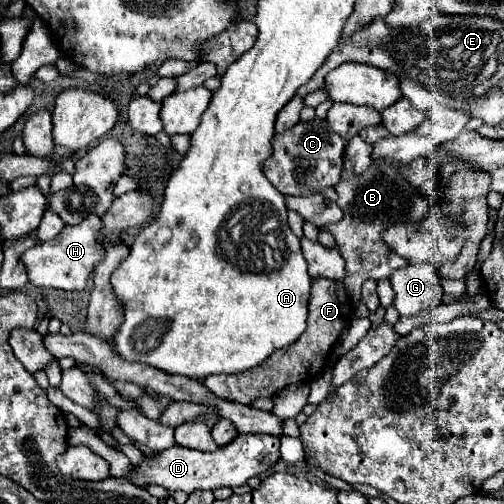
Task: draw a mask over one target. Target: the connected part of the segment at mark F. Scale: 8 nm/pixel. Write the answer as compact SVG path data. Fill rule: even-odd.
M313 278L305 334L293 346L289 346L285 350L277 350L261 366L257 366L253 370L247 370L241 374L231 374L231 376L213 374L213 376L205 378L203 380L205 388L221 400L251 406L253 400L257 400L261 396L273 396L273 394L277 394L277 390L283 390L291 384L311 382L325 368L327 358L329 358L331 350L335 348L333 344L337 344L341 332L349 326L351 310L353 310L353 304L343 288L343 282L327 280L327 278Z

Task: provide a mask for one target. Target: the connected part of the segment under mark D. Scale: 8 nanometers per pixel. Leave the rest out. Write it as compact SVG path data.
M239 434L231 444L215 452L201 452L175 444L173 448L161 450L153 456L145 456L141 464L133 466L127 478L139 488L157 484L169 492L183 490L187 494L195 490L215 490L221 486L241 486L249 478L265 474L279 460L279 446L279 438L269 434Z

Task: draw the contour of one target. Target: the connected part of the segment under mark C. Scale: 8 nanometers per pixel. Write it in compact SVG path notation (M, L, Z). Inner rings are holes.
M325 120L299 122L285 134L273 136L273 154L265 160L265 176L269 182L285 196L297 194L317 194L325 188L335 188L343 172L345 140L335 134Z

